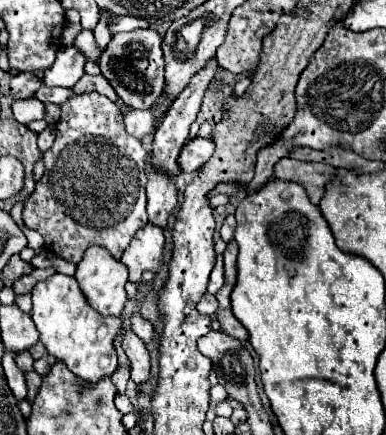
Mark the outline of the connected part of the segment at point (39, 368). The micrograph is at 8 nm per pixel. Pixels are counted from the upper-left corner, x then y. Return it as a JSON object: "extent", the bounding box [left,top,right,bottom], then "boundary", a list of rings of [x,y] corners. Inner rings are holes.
{"extent":[34,355,56,377],"boundary":[[[44,355],[42,359],[34,361],[34,371],[36,371],[40,377],[46,377],[46,375],[50,373],[50,367],[52,367],[54,363],[56,363],[56,361],[54,361],[54,357],[50,357],[50,355]]]}

